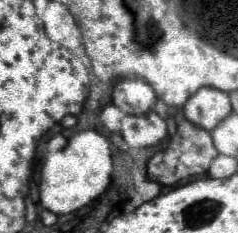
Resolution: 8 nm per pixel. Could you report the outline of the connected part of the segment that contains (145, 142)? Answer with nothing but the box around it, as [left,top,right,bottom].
[121,112,167,148]

